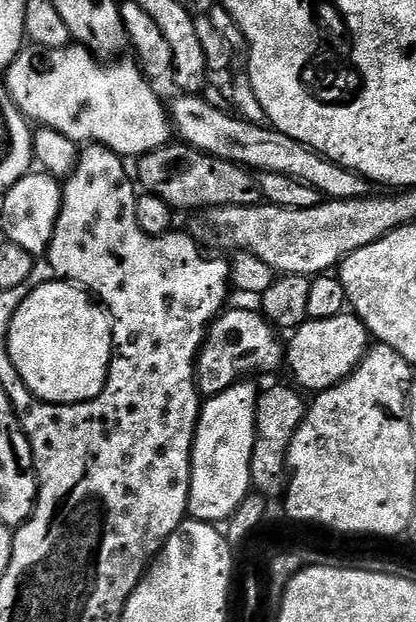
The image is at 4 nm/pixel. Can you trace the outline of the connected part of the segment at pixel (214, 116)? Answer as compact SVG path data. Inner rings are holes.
M181 94L176 98L178 100L173 105L168 105L169 119L176 135L178 132L181 135L178 137L192 148L230 160L250 170L258 170L260 173L287 174L292 180L309 184L320 192L322 197L331 200L364 200L370 195L371 184L364 176L331 162L326 156L318 154L314 148L300 144L295 138L277 131L276 128L250 124L236 114L228 116L227 113L220 112L215 105L200 100L202 97L197 94Z

